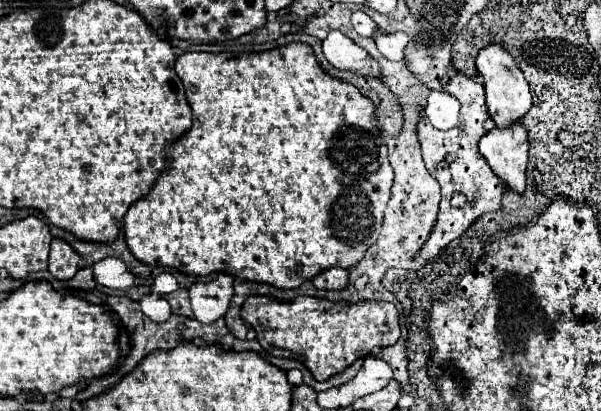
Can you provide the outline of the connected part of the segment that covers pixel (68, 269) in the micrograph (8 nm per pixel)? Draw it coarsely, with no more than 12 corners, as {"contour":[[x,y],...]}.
{"contour":[[54,238],[48,270],[70,280],[80,268],[80,256]]}

